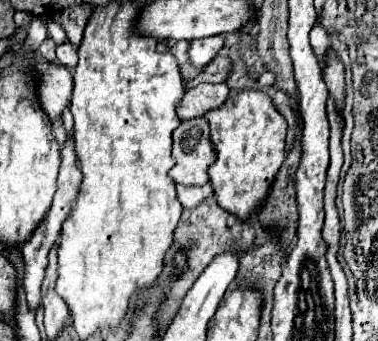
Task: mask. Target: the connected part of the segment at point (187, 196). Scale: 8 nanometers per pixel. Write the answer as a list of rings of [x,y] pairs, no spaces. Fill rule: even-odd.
[[[209,183],[203,187],[177,185],[177,195],[179,195],[179,201],[185,209],[193,209],[193,207],[199,207],[205,201],[205,197],[213,195],[213,187]]]

